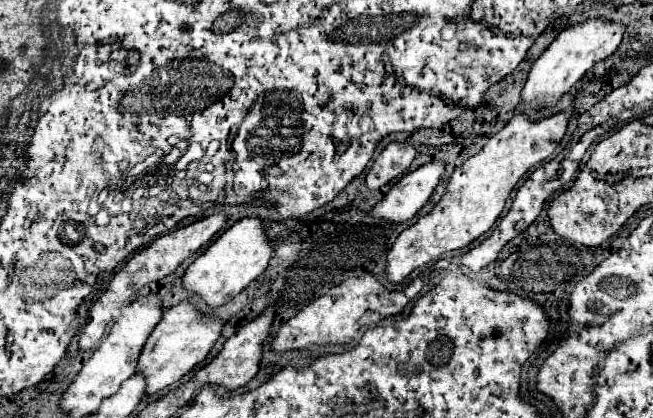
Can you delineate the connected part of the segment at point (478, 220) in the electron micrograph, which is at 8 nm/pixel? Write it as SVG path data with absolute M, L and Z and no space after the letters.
M564 109L556 115L532 121L526 113L516 113L490 141L482 147L480 153L464 161L452 175L448 189L440 203L424 217L420 217L412 227L404 229L394 241L388 253L386 273L392 283L404 281L416 267L448 253L470 245L474 239L484 235L500 213L504 211L506 199L516 183L538 163L548 159L566 133L566 125L574 109Z

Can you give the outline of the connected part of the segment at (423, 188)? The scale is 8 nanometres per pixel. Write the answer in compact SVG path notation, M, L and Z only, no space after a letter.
M430 161L420 165L416 171L406 173L372 209L372 215L394 223L412 219L434 193L444 169L446 165L442 161Z

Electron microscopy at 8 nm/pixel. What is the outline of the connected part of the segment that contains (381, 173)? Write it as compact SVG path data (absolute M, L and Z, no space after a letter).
M398 141L388 143L378 155L378 159L372 163L370 171L366 173L366 185L370 189L380 189L386 183L402 177L412 165L414 157L416 149L410 143L398 143Z

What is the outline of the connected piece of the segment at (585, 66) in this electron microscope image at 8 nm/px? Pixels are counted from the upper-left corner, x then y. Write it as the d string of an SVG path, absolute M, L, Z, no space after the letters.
M592 17L584 23L570 25L570 27L562 29L558 33L558 37L552 41L552 45L532 65L528 81L522 91L522 105L528 105L532 109L540 109L540 107L550 107L550 105L558 103L558 99L578 79L582 79L584 73L594 67L594 63L606 59L608 55L612 55L618 49L622 35L624 35L624 29L626 27L622 23L606 21L602 17Z

